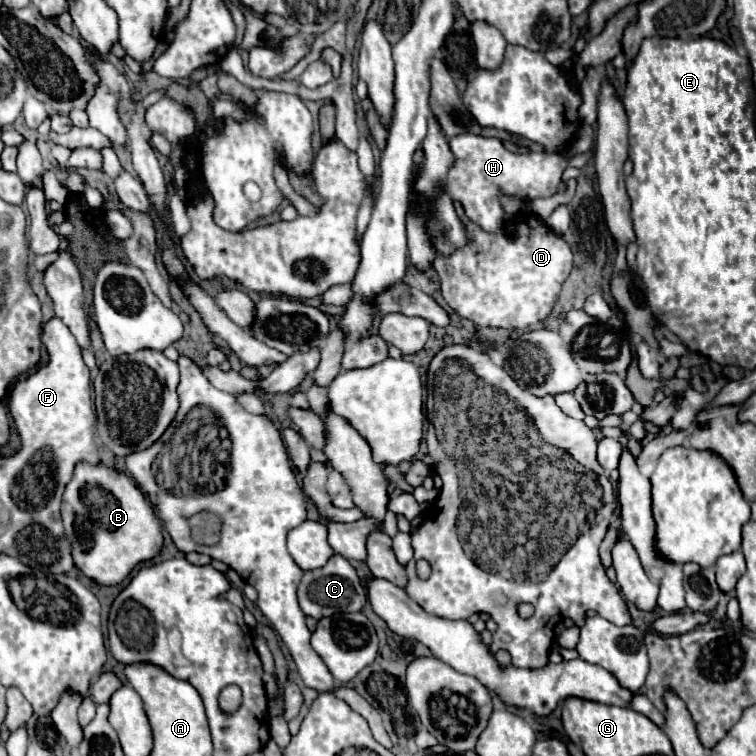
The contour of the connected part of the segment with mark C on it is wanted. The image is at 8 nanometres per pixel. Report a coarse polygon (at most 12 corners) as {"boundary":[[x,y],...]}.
{"boundary":[[340,554],[304,572],[298,602],[320,620],[360,612],[366,588]]}

